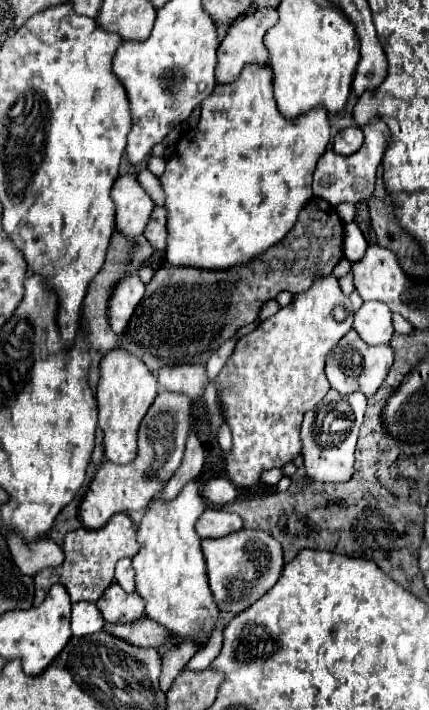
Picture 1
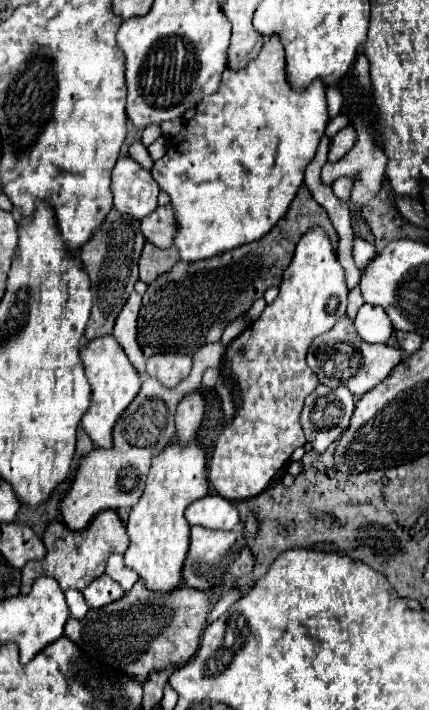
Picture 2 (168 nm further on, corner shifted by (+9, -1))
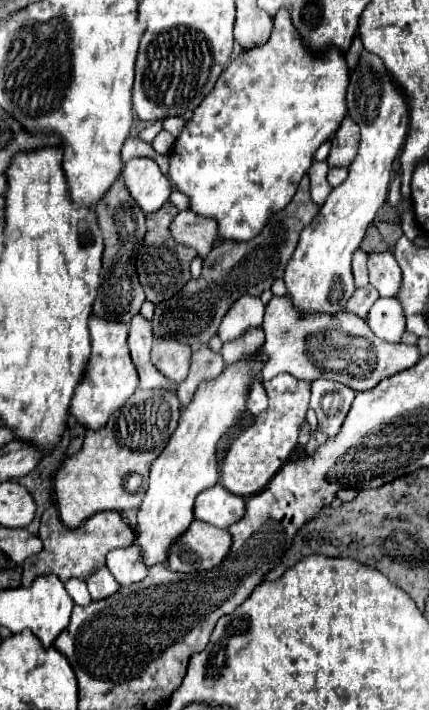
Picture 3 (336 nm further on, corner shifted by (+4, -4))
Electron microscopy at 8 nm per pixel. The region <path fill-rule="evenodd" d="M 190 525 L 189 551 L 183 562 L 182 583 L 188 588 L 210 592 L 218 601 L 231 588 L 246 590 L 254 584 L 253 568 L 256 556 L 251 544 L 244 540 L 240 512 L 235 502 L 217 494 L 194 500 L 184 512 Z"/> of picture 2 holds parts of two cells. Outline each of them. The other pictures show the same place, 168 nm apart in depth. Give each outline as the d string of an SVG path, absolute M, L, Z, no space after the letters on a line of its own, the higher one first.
M216 492L191 502L184 515L190 526L212 530L234 530L235 527L242 524L240 512L235 507L235 502L224 499Z
M190 526L189 551L183 562L182 583L188 588L210 592L212 599L218 601L231 588L246 590L252 586L255 564L256 556L251 544L244 540L243 526L228 531Z

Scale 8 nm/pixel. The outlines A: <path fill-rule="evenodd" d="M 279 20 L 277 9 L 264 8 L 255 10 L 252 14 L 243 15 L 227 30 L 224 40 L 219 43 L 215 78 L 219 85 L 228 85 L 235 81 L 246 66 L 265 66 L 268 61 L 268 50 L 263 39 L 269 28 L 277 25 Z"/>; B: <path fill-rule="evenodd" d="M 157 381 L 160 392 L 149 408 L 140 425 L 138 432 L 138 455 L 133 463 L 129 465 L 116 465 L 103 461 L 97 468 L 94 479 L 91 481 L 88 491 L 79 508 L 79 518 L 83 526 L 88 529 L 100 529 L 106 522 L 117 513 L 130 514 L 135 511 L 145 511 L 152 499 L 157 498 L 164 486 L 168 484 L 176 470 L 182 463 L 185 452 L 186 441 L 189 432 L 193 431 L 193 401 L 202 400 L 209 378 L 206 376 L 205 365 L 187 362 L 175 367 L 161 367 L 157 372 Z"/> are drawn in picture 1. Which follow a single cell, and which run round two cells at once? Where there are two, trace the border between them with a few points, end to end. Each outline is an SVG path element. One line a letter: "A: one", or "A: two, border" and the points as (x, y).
A: one
B: two, border (160, 391), (163, 389), (171, 392), (180, 392), (193, 400)

